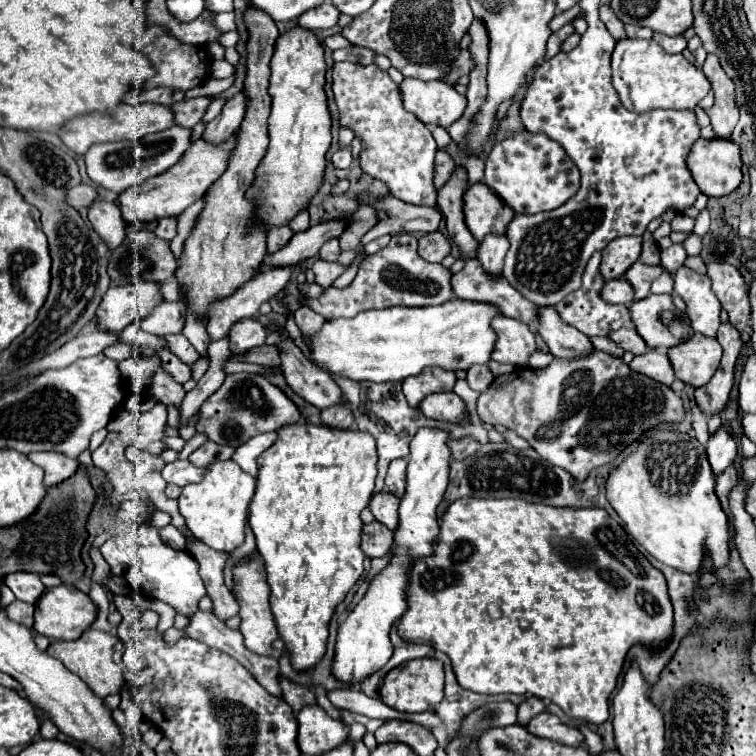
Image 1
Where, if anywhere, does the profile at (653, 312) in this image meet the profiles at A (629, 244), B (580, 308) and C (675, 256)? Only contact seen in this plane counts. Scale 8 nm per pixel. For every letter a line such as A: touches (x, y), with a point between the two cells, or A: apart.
A: apart
B: touches (629, 313)
C: apart

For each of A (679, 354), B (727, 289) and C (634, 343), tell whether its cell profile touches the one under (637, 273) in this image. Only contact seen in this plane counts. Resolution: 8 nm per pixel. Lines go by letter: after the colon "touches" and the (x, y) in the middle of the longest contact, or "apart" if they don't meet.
A: apart
B: apart
C: apart

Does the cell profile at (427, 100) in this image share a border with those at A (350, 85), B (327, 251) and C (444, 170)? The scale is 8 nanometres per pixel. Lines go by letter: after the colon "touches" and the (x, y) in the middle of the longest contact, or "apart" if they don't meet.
A: touches (410, 111)
B: apart
C: apart

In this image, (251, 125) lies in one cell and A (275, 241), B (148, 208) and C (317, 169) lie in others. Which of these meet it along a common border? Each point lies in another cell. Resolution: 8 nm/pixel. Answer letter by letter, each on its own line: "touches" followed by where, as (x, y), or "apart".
A: touches (266, 240)
B: touches (225, 165)
C: touches (268, 137)

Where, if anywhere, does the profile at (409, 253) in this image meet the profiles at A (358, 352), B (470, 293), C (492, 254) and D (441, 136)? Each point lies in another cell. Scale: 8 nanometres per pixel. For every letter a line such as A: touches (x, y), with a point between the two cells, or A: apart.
A: touches (388, 307)
B: touches (450, 286)
C: apart
D: apart

